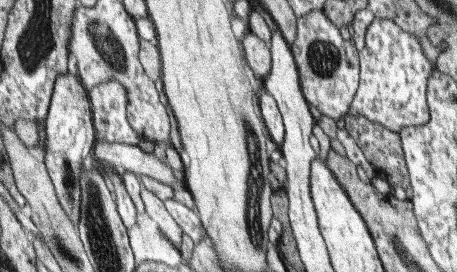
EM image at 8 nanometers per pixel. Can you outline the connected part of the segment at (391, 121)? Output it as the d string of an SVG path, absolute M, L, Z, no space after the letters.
M375 18L365 33L365 47L359 51L362 54L362 85L355 95L351 112L348 115L367 117L371 122L378 122L386 129L399 132L403 127L422 125L429 121L429 105L427 105L427 78L431 70L435 70L434 64L425 57L423 47L417 39L417 35L411 35L403 31L389 19Z

